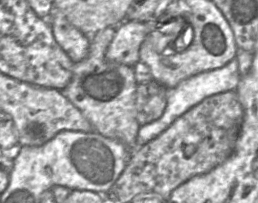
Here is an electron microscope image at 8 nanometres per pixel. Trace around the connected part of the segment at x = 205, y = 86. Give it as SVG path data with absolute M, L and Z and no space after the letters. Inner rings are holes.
M235 57L221 68L205 71L200 74L191 76L182 80L177 86L171 89L167 89L167 104L162 116L151 123L140 126L136 139L136 146L141 147L152 139L156 138L178 117L180 117L195 105L199 104L205 98L218 93L235 90L238 86L240 78L241 75L239 72L238 60Z

